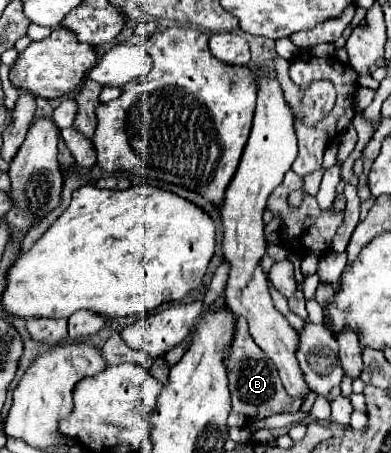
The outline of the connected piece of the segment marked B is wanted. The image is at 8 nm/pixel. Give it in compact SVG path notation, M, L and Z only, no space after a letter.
M238 317L232 353L228 359L228 379L232 393L232 411L228 417L230 427L248 427L256 419L264 419L274 413L296 413L302 407L302 399L294 399L284 391L276 365L268 359L268 355L262 349L258 349L258 345L248 333L244 317Z

